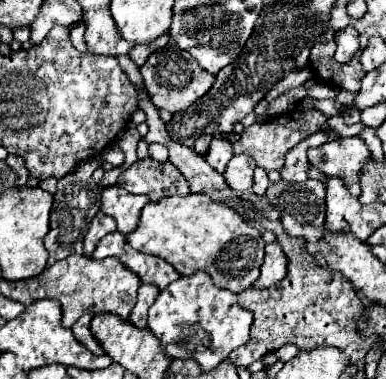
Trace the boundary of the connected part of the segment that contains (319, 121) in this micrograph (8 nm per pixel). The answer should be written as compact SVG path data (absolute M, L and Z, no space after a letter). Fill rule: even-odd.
M301 101L301 103L297 103L291 111L283 113L283 115L277 115L277 117L273 117L273 119L261 123L261 125L255 123L255 125L251 125L251 127L245 127L243 133L241 133L241 137L239 137L239 141L233 143L233 153L245 153L245 155L253 157L255 163L257 163L257 167L265 169L267 173L269 173L269 171L279 171L279 169L283 167L283 163L285 163L287 151L293 149L293 147L295 147L299 141L303 141L305 137L317 133L321 127L329 133L329 141L335 141L335 139L339 137L339 133L333 131L333 129L327 125L327 119L329 119L329 117L323 115L321 111L317 111L317 109L313 107L313 103Z

